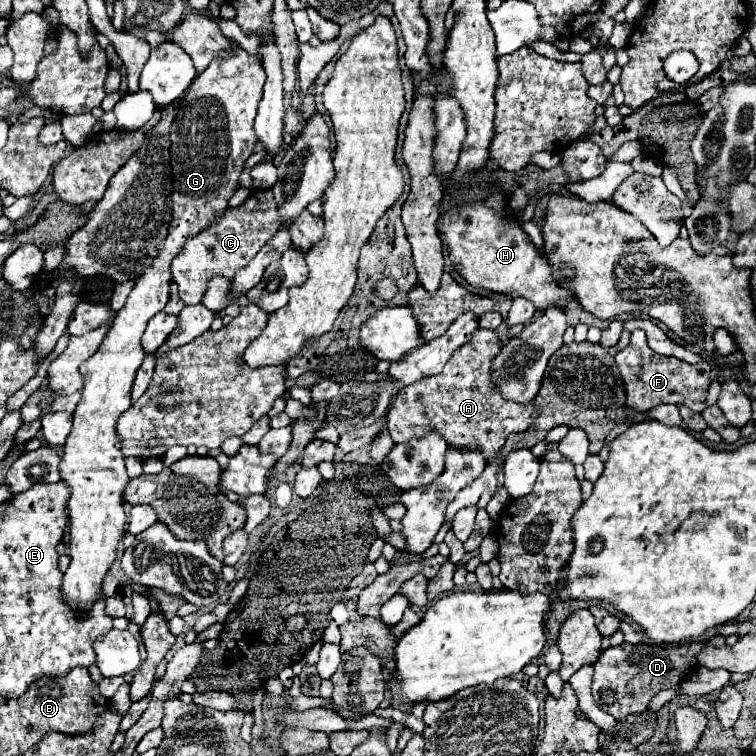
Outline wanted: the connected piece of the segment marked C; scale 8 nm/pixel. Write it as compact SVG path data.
M252 191L250 199L236 207L226 209L222 215L222 221L214 225L214 229L206 229L206 233L198 233L198 237L192 237L186 241L182 253L172 261L172 275L174 283L178 285L178 295L186 305L196 305L202 301L206 283L214 275L222 275L232 279L234 273L248 265L248 261L266 245L280 229L282 215L278 213L278 207L274 205L272 191Z

